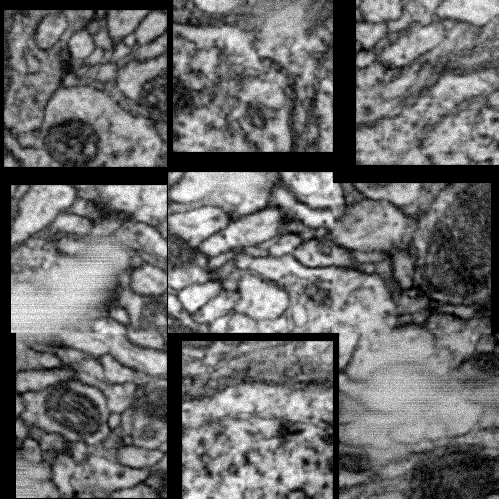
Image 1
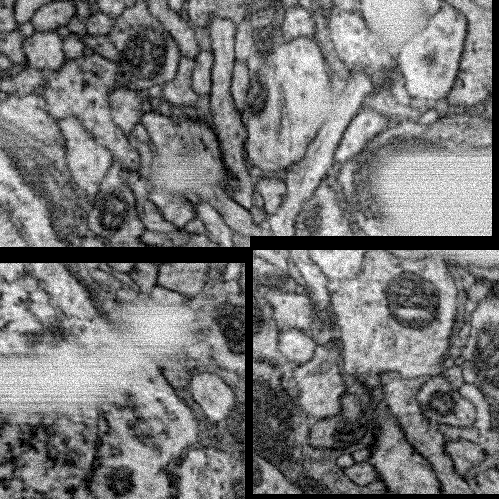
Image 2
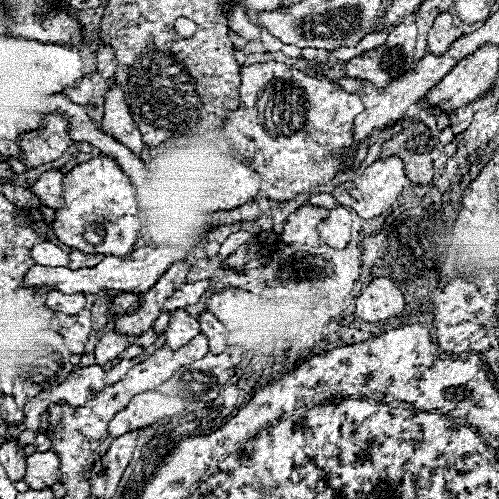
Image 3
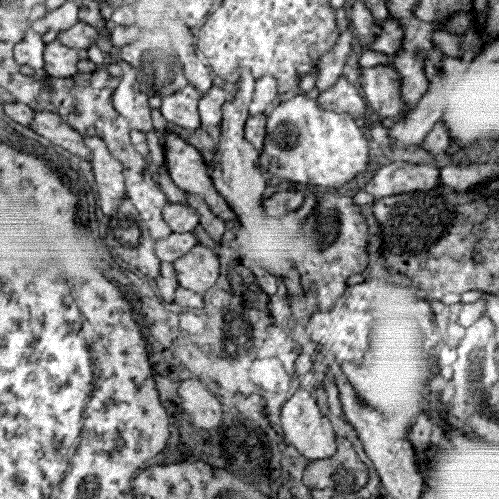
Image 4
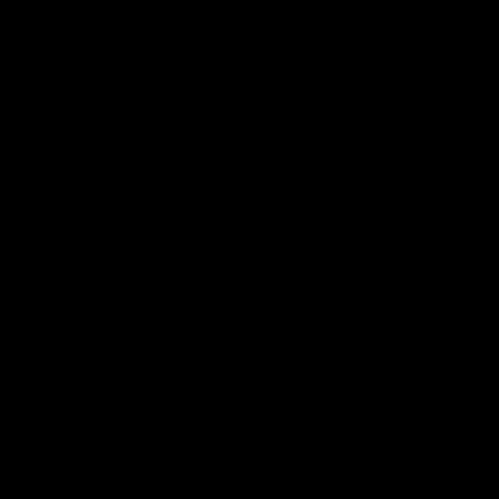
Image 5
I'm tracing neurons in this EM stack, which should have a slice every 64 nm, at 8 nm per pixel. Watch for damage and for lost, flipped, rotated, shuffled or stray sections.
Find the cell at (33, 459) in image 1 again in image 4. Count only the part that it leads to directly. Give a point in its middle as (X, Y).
(121, 35)

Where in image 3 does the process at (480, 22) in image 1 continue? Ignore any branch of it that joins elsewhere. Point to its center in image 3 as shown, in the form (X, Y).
(147, 406)

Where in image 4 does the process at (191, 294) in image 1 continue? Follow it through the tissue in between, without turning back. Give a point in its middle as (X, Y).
(181, 218)

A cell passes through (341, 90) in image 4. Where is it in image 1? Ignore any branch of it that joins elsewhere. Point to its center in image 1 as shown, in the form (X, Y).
(150, 280)

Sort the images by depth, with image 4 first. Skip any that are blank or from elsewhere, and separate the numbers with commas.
4, 3, 2, 1

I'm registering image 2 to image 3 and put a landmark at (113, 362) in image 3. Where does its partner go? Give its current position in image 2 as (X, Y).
(146, 132)

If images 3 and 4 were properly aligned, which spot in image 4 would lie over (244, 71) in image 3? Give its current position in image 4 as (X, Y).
(431, 306)

